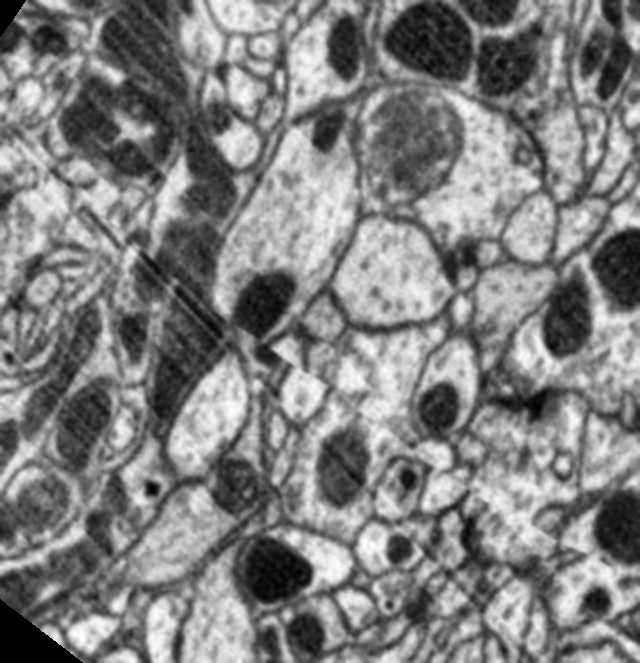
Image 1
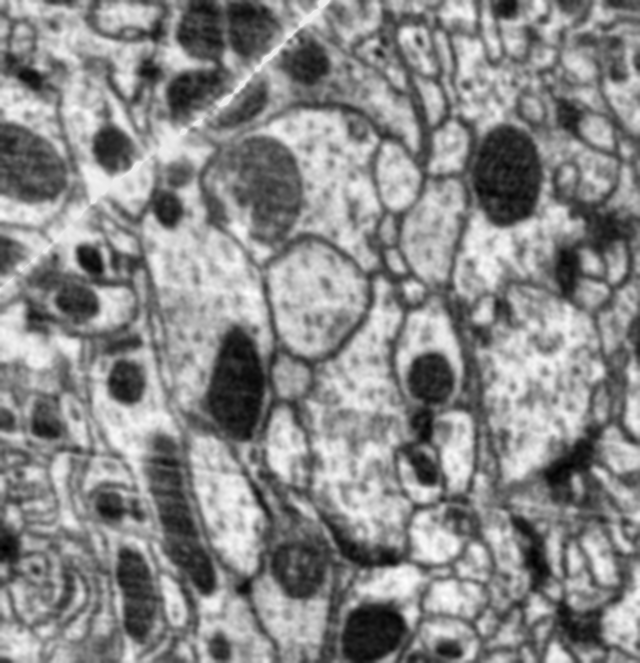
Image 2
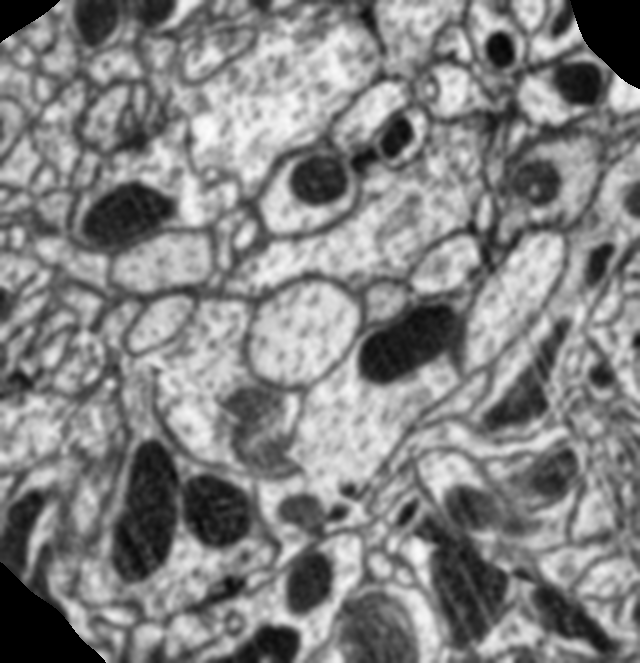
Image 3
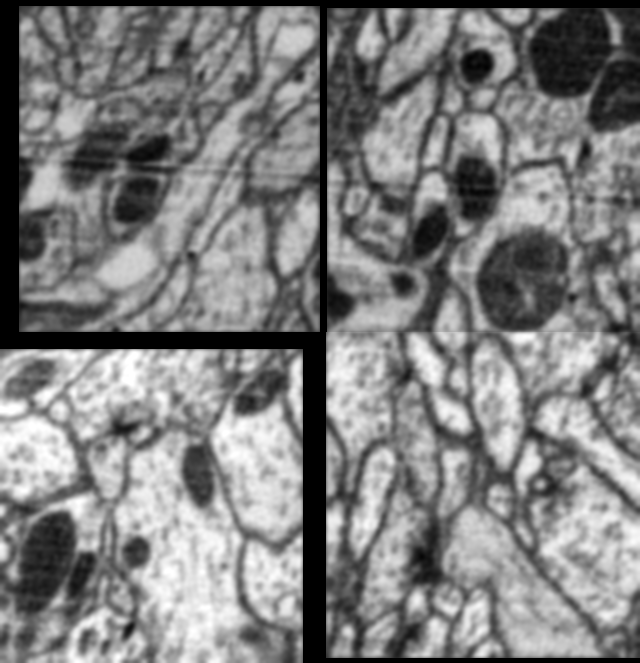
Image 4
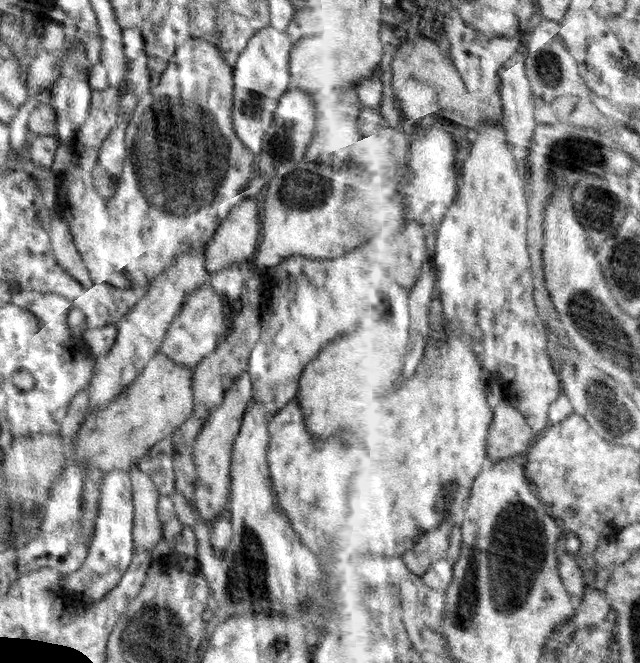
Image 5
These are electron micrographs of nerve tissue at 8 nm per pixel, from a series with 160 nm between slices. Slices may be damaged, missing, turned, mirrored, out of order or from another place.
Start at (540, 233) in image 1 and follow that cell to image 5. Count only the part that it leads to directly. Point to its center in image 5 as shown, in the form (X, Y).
(211, 451)

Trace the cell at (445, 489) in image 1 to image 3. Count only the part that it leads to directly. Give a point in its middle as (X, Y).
(350, 133)

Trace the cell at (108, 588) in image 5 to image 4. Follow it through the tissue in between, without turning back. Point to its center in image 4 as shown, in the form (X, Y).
(474, 623)

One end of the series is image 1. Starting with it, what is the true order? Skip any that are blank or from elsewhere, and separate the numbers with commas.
1, 2, 3, 5, 4

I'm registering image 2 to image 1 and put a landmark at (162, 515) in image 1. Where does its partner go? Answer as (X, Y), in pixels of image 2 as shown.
(262, 643)

